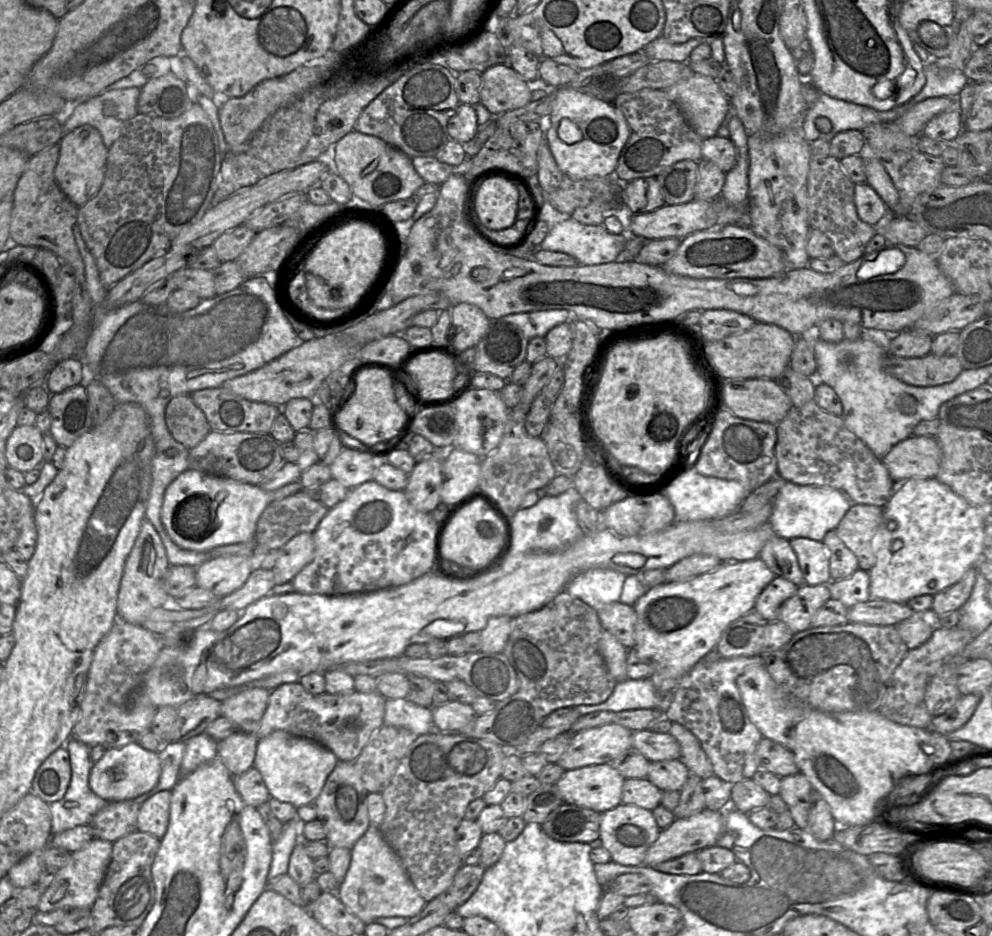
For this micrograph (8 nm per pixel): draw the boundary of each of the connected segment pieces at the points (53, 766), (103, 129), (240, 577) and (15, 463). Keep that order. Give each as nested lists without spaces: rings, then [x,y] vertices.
[[[60,747],[38,768],[31,792],[48,804],[59,801],[68,790],[71,774],[69,752]]]
[[[130,87],[104,91],[89,99],[80,100],[63,125],[63,135],[88,124],[96,128],[109,148],[119,137],[124,124],[137,113],[140,88]]]
[[[253,555],[217,557],[196,568],[196,586],[225,597],[243,586],[254,567]]]
[[[16,426],[6,442],[6,461],[8,467],[22,473],[42,465],[43,434],[32,426]]]

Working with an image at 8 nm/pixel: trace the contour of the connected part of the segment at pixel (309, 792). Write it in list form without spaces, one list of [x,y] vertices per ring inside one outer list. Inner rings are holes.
[[[277,730],[269,735],[259,738],[256,748],[254,767],[261,773],[271,798],[285,803],[290,803],[296,809],[315,801],[323,785],[338,762],[333,752],[320,743],[291,735],[285,731]]]

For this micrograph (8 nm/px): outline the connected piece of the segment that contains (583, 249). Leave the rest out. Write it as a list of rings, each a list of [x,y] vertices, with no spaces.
[[[552,216],[551,228],[539,248],[566,253],[574,257],[578,265],[597,265],[616,261],[626,242],[626,233],[610,233],[603,225],[586,225],[571,216]]]

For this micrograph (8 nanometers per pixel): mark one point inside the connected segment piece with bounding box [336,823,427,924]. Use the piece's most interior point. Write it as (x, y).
(376, 884)

